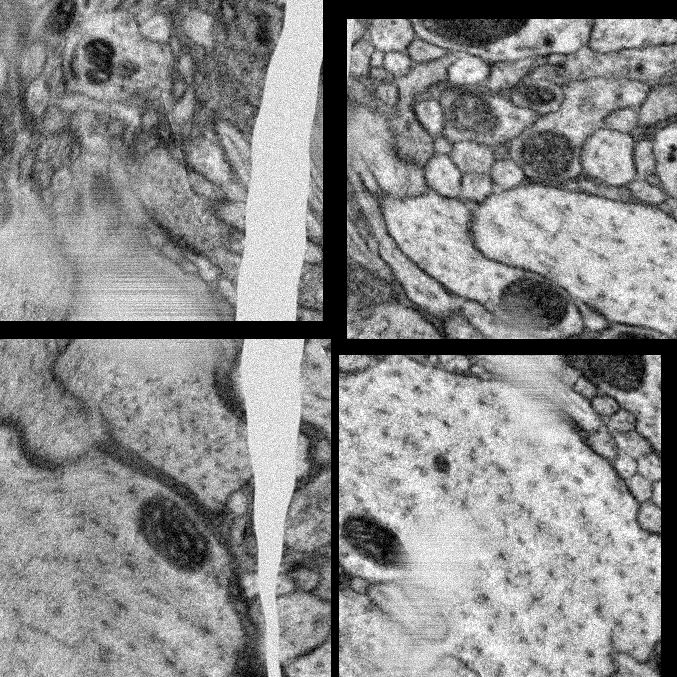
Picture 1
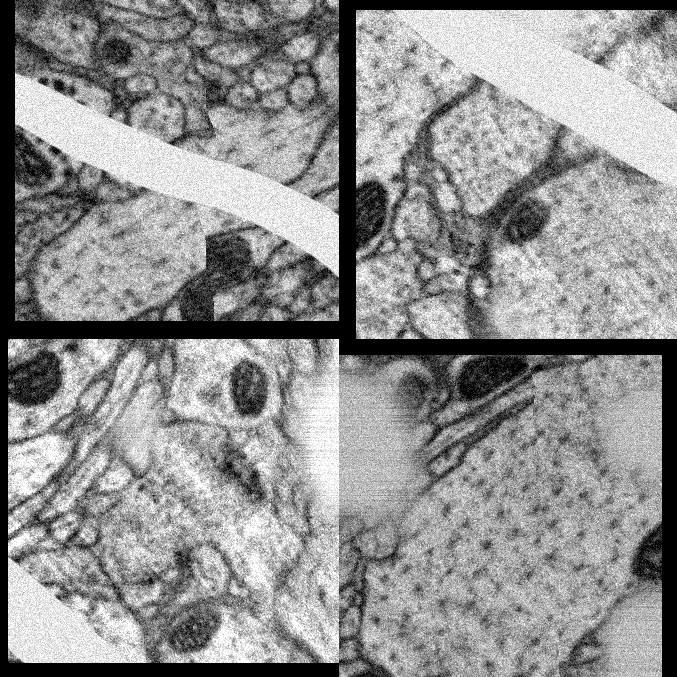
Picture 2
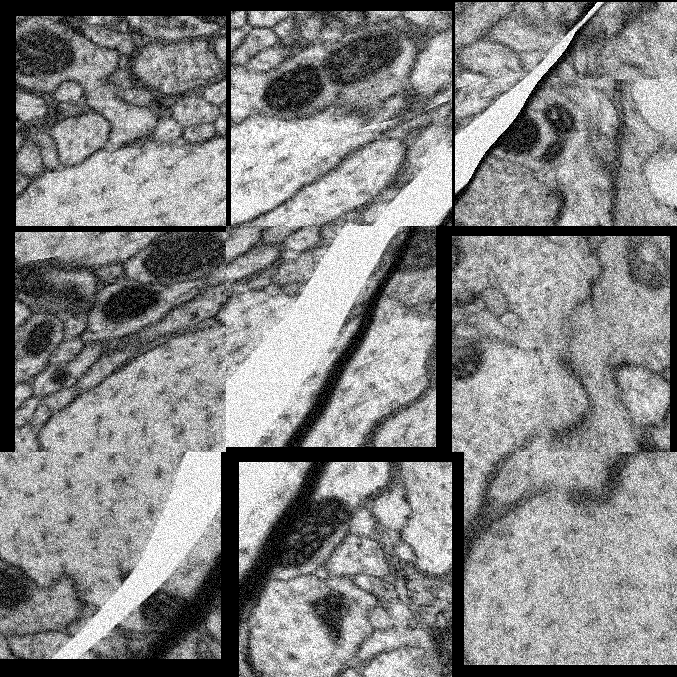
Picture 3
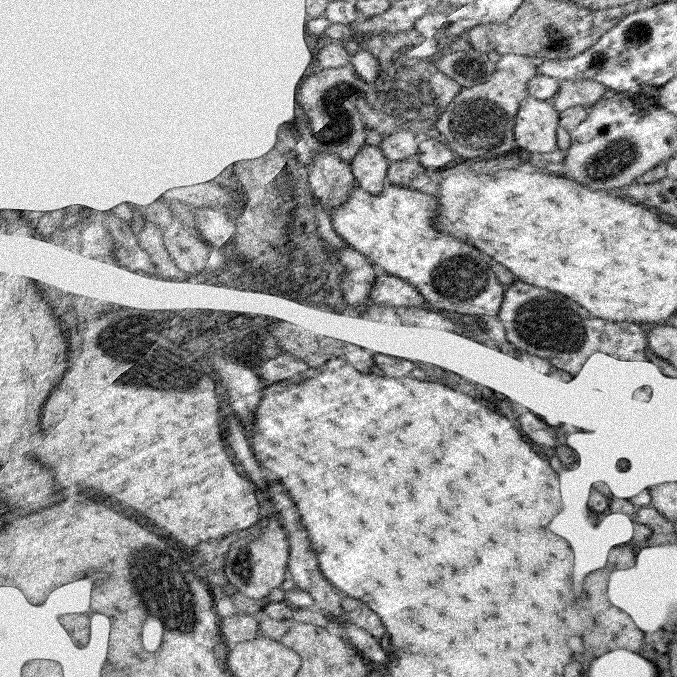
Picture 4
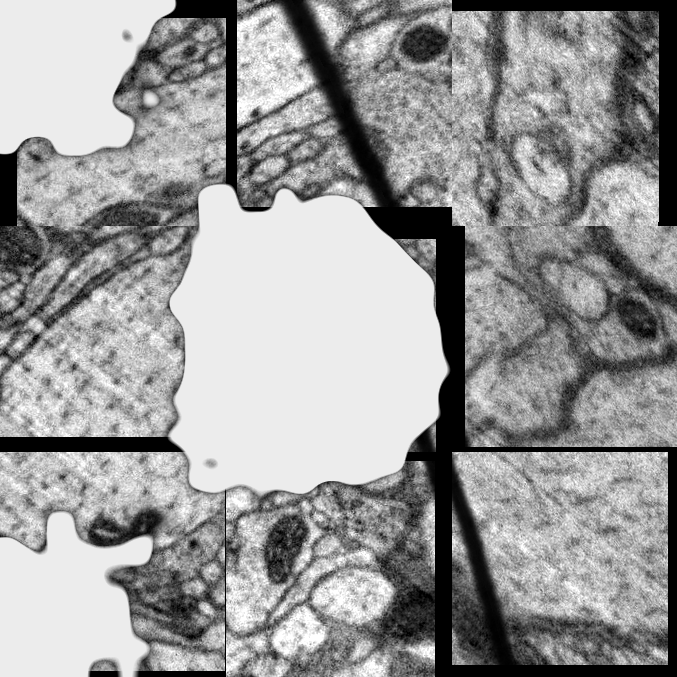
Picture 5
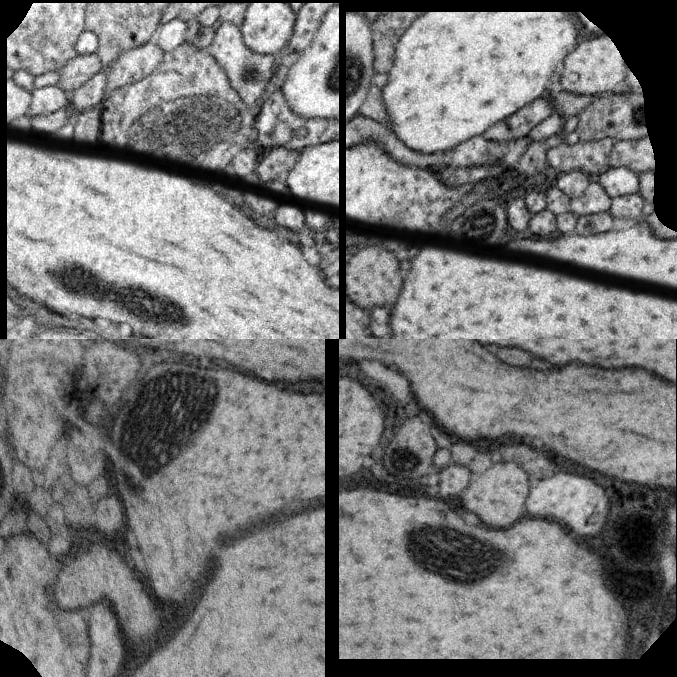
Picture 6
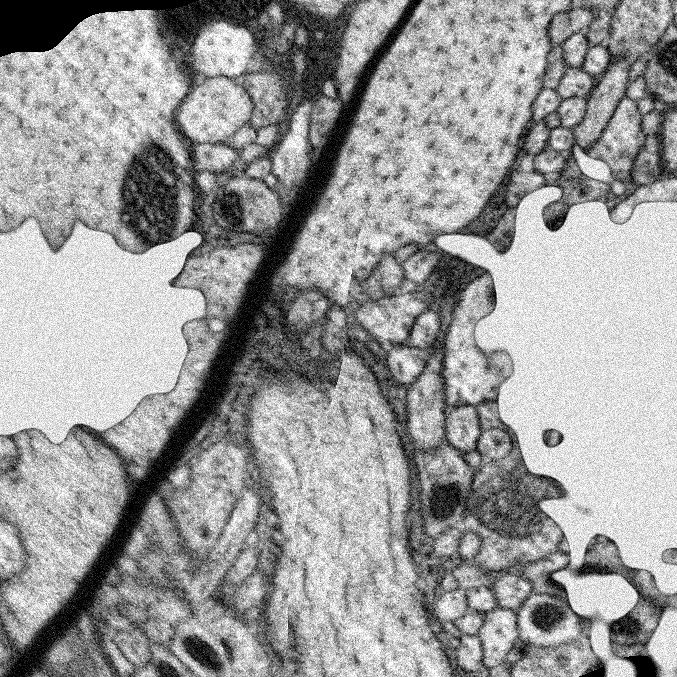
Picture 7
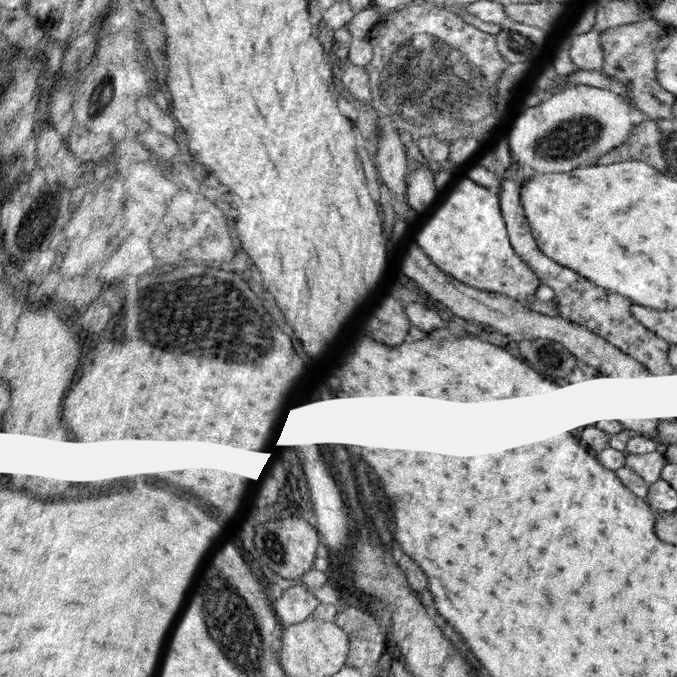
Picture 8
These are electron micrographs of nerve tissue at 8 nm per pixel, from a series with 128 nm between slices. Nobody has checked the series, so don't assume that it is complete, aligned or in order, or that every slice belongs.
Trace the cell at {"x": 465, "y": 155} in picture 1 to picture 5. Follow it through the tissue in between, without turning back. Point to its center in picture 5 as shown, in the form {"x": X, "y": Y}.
{"x": 183, "y": 51}

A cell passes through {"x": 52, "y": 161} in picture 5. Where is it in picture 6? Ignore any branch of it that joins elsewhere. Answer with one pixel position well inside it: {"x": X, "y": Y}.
{"x": 479, "y": 55}

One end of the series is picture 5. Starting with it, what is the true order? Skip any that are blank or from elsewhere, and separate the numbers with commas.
5, 3, 2, 1, 4, 7, 8, 6

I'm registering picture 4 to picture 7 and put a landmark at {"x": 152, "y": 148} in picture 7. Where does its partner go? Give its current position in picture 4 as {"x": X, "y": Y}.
{"x": 200, "y": 652}

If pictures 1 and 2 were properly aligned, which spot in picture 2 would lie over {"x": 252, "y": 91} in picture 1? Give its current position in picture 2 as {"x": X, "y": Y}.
{"x": 97, "y": 389}

